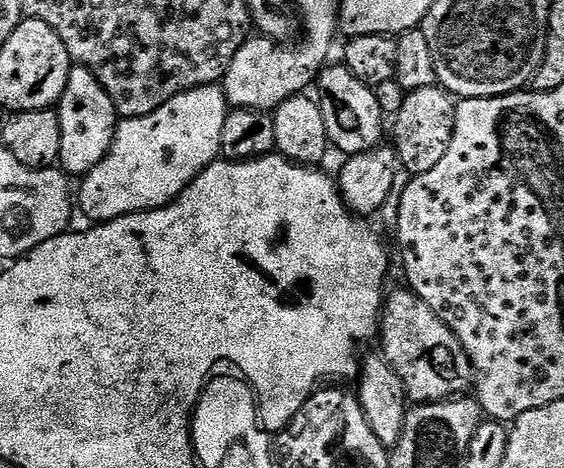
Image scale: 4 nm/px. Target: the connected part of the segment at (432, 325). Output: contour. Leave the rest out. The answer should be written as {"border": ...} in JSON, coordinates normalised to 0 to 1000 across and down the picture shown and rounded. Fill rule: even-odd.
{"border":[[[722,613],[686,628],[670,697],[670,731],[681,748],[681,769],[699,784],[706,810],[713,810],[723,855],[730,861],[793,857],[828,842],[840,823],[837,778],[809,718],[741,639]]]}

